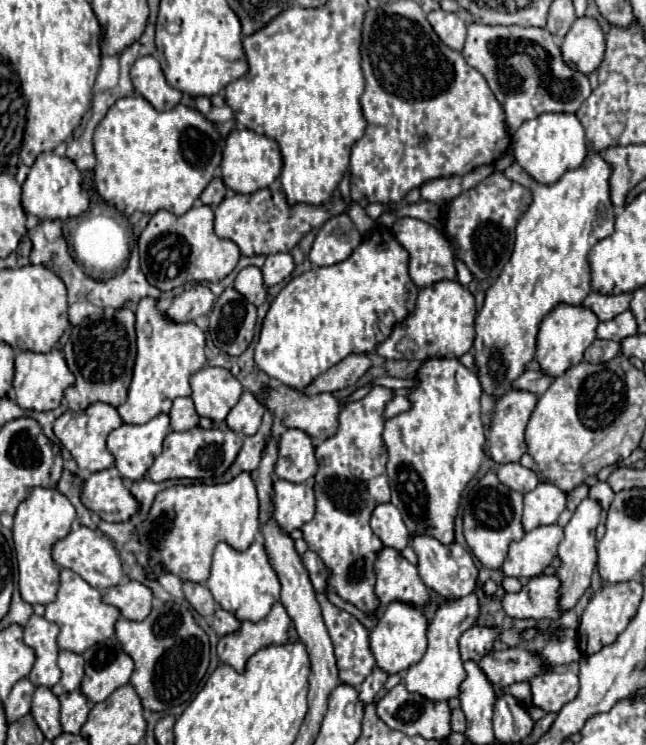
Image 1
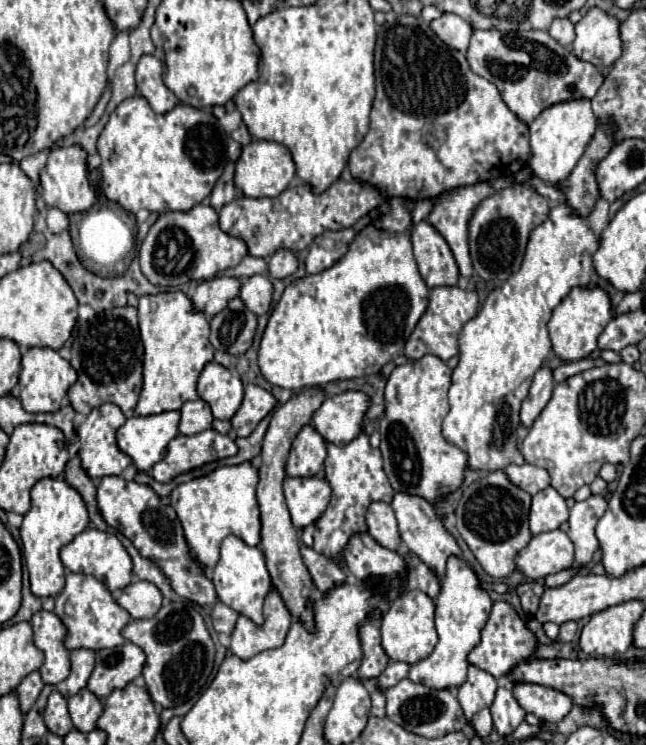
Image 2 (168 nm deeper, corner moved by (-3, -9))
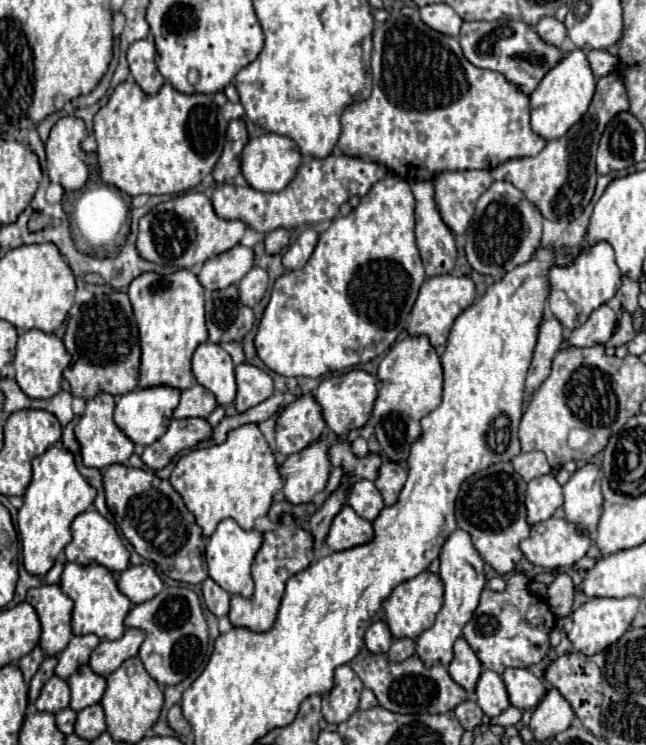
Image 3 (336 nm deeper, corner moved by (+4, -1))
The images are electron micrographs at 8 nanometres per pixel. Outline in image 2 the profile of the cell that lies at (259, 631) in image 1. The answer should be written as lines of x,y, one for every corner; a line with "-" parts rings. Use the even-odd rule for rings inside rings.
271,587
271,591
267,593
263,613
263,625
255,625
245,615
239,615
235,631
231,633
231,653
235,653
241,659
251,659
251,655
257,655
259,651
283,645
293,617
275,587

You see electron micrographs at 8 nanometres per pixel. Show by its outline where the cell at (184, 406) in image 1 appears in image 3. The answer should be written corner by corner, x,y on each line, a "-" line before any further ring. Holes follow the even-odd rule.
194,385
188,391
182,391
180,405
174,409
174,419
190,419
190,417
206,419
216,407
218,407
216,397
208,389

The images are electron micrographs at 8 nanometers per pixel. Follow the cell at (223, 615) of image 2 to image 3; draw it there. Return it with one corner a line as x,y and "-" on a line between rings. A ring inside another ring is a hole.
210,577
202,583
202,595
204,595
204,603
206,607
216,615
216,617
224,617
228,615
228,603
230,603
230,595
218,587

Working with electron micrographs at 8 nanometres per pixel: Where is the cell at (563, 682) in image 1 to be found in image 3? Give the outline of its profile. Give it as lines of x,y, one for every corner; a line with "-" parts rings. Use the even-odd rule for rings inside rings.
506,669
502,679
506,683
510,703
522,711
536,707
546,695
544,681
532,675
528,669

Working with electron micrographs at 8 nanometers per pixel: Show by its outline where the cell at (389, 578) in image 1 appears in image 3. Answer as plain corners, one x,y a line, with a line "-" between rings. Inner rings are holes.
344,507
332,521
330,533
326,537
326,545
332,551
344,551
348,547
358,547
364,543
370,543
374,539
372,535
372,523
358,517
352,507

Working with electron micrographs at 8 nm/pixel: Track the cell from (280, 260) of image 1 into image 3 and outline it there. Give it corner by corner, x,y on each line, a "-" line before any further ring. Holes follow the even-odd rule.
276,229
266,235
266,253
268,255
278,255
290,241
288,229

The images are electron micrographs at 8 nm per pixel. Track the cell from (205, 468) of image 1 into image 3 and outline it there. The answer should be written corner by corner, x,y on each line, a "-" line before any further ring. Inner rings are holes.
172,419
168,431
152,445
148,445
142,453
142,461
146,467
158,471
164,469
172,457
182,453
184,449
192,449
198,443
212,439
212,427
206,419

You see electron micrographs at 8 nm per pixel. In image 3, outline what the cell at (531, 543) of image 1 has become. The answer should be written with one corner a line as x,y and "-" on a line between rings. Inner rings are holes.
556,517
536,523
530,529
530,535
520,541
520,551
524,557
532,565
544,569
570,567
574,561
586,555
588,547
590,537
578,535
568,521

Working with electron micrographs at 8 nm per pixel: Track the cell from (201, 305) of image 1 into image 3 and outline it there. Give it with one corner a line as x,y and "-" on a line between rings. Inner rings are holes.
242,245
218,255
216,259
208,259
202,271
198,273
198,281
206,291
226,289
232,283
238,283
254,265
254,251

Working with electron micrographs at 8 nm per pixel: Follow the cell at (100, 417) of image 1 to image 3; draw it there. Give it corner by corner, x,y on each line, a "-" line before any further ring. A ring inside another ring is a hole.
98,393
96,397
88,399
84,415
80,417
74,435
76,441
80,443
80,453
82,453
82,461
86,467
96,467
96,469
104,469
108,465
114,463
128,463
128,457
134,453
132,451
132,441
116,427
114,419
114,397
108,393

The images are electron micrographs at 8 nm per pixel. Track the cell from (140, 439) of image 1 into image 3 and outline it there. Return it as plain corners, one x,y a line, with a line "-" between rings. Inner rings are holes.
152,387
152,389
136,389
128,395
122,395
116,403
114,411
114,423
122,429
122,433
136,445
152,445
156,439
168,431
168,425
172,421
172,413
176,409
176,403
180,399
180,391
172,387

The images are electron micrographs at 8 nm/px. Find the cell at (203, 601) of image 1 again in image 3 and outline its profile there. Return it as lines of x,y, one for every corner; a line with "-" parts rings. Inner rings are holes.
110,465
104,473
106,505
122,529
124,537
134,545
136,553
148,561
154,561
164,575
182,583
202,583
208,577
204,547
206,541
196,527
192,513
184,507
180,495
168,481
162,481
162,507
160,507
160,479
152,471
134,469
126,465
-
132,501
134,501
134,527
132,527
-
128,503
128,511
126,511
-
128,513
128,515
126,515
-
184,559
186,561
184,561

